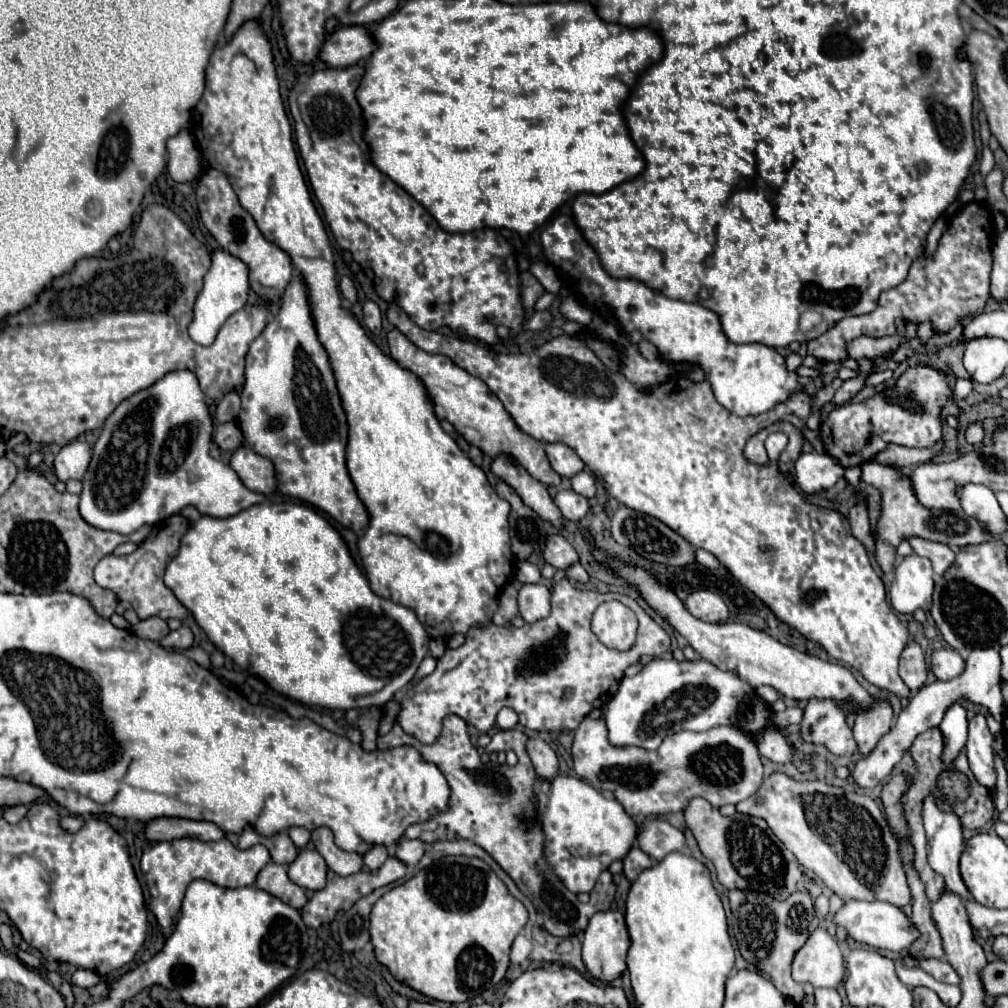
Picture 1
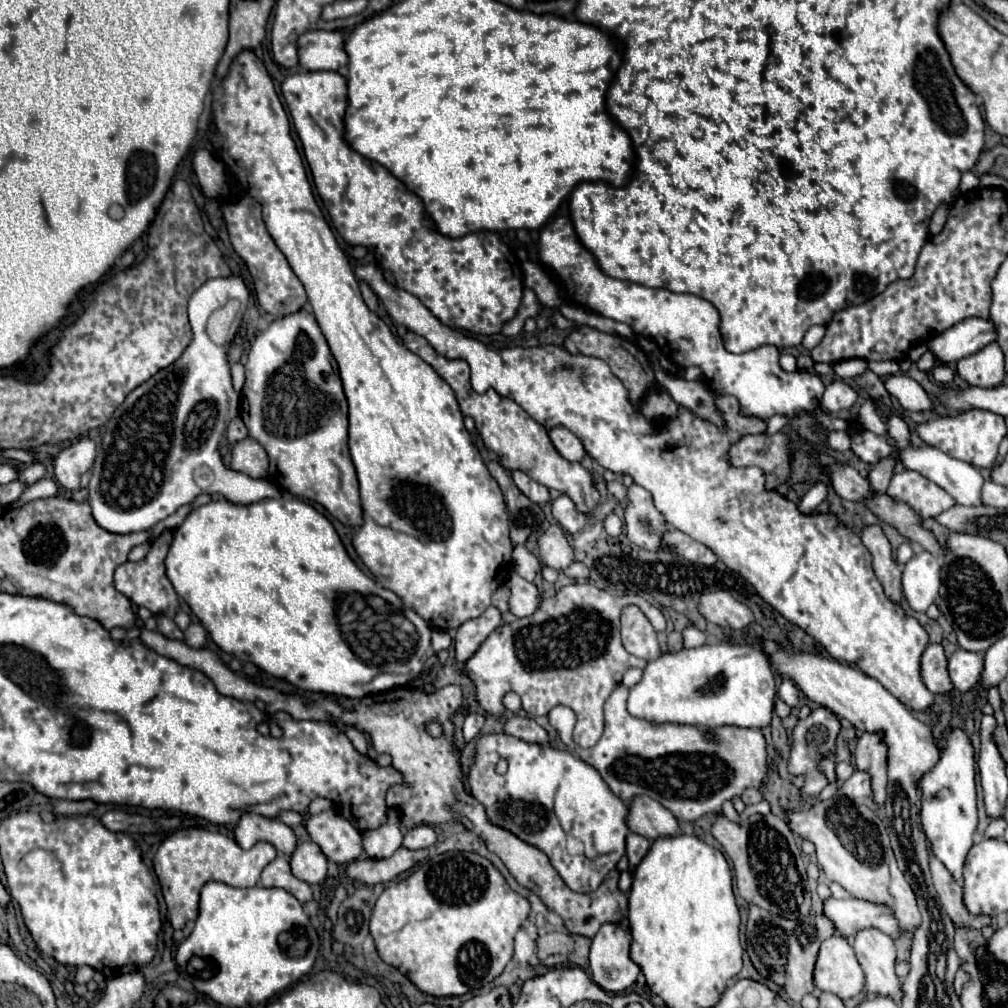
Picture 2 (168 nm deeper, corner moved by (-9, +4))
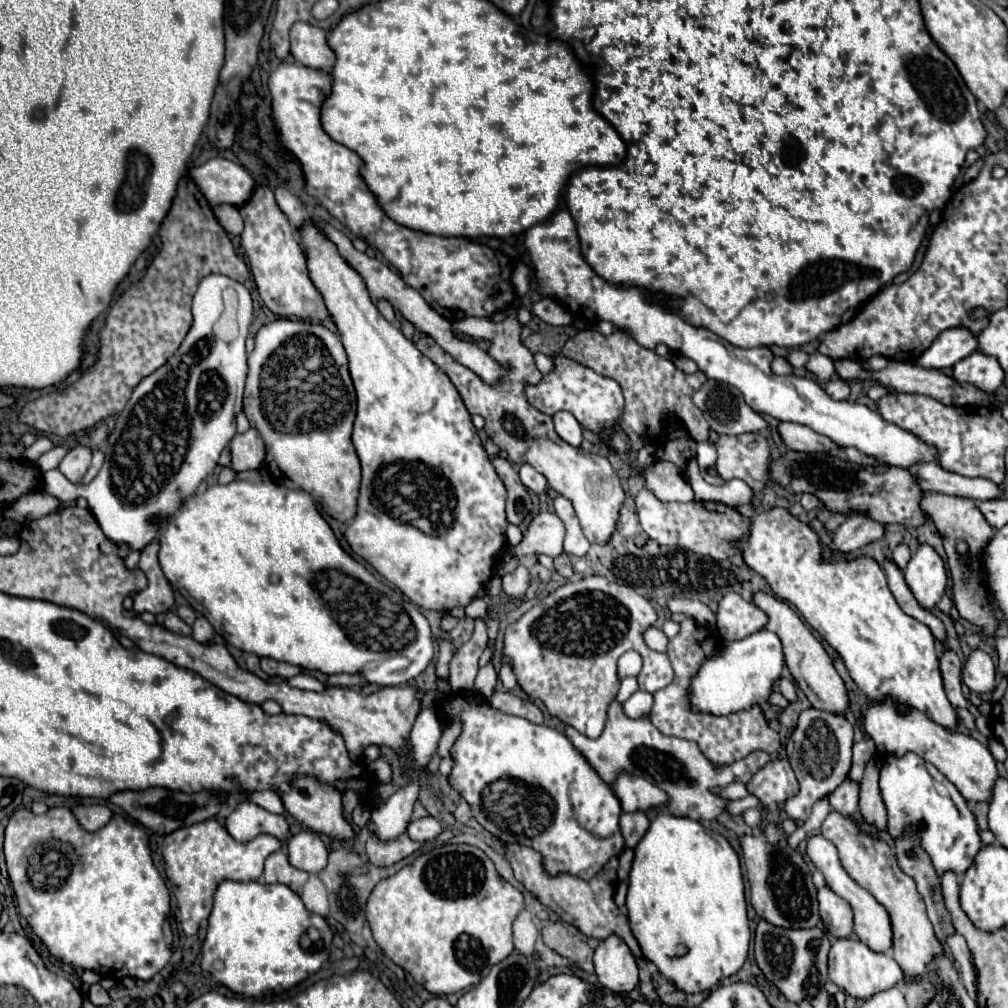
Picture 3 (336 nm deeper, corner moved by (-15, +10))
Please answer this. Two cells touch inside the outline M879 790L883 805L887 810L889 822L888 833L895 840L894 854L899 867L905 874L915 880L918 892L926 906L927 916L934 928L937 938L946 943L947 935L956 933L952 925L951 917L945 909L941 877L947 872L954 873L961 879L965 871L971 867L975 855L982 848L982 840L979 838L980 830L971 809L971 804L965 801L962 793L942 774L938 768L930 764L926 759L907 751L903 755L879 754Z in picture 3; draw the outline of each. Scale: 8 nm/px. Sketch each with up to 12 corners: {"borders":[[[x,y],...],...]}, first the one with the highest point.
{"borders":[[[915,752],[879,754],[896,839],[915,831],[936,874],[983,845],[971,804]],[[910,831],[894,841],[899,867],[915,880],[942,943],[956,931],[941,877]]]}

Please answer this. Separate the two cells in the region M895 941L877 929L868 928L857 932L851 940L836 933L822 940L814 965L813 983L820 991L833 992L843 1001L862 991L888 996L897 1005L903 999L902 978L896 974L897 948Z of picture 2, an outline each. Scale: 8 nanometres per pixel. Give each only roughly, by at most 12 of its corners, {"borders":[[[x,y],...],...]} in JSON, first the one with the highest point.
{"borders":[[[877,929],[851,945],[864,991],[903,999],[895,941]],[[848,937],[822,940],[813,983],[843,1001],[864,991]]]}

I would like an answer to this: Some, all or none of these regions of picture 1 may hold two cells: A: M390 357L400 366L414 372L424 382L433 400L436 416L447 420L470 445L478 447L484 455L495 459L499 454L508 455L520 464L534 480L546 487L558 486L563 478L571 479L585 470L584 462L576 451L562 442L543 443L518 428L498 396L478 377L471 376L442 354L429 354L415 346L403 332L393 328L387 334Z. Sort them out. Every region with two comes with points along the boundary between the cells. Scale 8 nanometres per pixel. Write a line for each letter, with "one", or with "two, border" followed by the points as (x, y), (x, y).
A: two, border (544, 444), (545, 456), (549, 464), (563, 477)

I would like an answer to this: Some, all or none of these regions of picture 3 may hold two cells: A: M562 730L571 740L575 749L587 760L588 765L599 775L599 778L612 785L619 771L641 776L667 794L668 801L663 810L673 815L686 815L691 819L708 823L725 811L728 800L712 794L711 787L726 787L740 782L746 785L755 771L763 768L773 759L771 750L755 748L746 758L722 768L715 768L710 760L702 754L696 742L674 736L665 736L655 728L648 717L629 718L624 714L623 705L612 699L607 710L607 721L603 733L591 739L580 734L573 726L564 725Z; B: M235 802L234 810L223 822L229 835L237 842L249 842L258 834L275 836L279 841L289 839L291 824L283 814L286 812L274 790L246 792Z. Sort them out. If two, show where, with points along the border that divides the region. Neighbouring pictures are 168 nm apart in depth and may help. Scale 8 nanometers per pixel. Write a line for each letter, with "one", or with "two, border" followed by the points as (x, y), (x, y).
A: one
B: two, border (241, 799), (253, 801), (274, 813), (282, 815)

